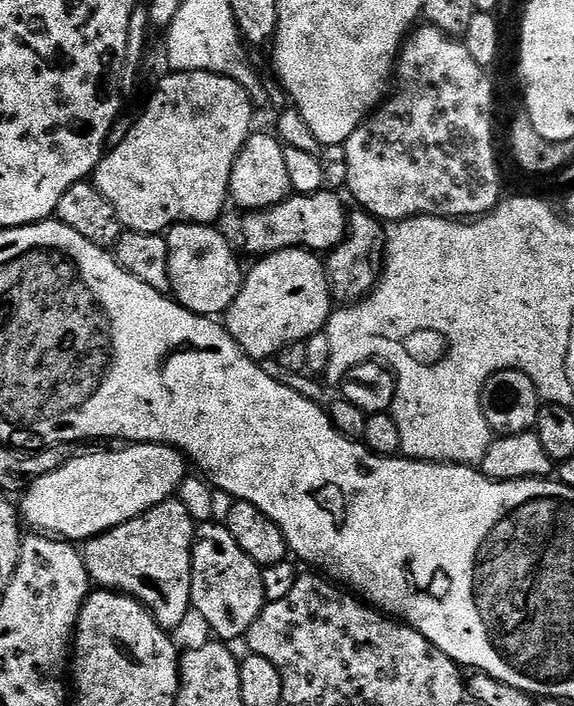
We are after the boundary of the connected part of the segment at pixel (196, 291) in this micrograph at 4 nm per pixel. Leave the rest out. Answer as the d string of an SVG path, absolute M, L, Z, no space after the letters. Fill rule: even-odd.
M176 224L166 233L171 295L186 310L209 318L227 313L234 298L238 298L246 275L231 242L218 229L210 224Z

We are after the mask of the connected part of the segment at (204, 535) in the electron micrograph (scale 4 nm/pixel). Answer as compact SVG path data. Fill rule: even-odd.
M207 522L201 523L196 530L196 540L192 544L192 606L195 615L200 615L208 623L208 628L213 632L213 637L224 642L233 642L239 638L247 637L250 626L258 618L258 614L266 603L264 591L262 590L261 565L255 564L234 542L234 534L223 523Z

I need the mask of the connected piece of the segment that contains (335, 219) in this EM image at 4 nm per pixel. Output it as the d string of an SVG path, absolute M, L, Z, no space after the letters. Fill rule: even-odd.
M329 190L312 192L309 196L299 194L289 195L278 206L268 208L265 212L244 212L244 221L240 224L240 240L248 252L253 252L253 257L267 256L270 252L277 252L283 248L306 248L317 254L327 253L336 248L344 239L344 233L348 231L349 209L344 209L344 204Z

